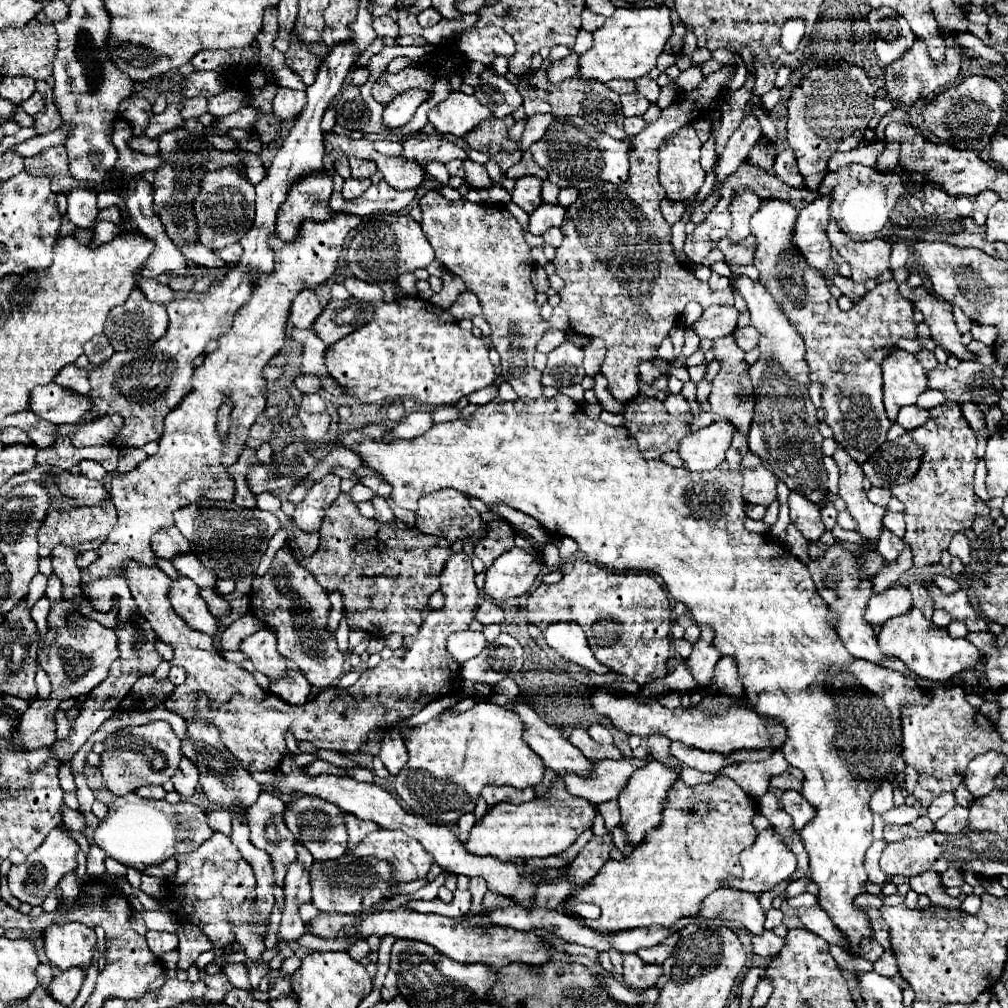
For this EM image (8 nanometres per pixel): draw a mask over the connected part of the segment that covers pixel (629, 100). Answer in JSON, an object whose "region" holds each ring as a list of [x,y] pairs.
{"region":[[[639,92],[621,96],[621,110],[625,116],[643,116],[649,106],[651,106],[649,100],[645,96],[641,96]]]}

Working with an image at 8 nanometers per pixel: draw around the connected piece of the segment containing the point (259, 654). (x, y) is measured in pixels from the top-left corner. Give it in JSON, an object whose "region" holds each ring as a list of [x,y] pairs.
{"region":[[[261,628],[251,638],[245,638],[241,644],[241,650],[249,656],[249,660],[255,664],[255,670],[265,674],[271,682],[285,678],[291,668],[287,666],[285,658],[277,652],[277,638],[273,632]]]}

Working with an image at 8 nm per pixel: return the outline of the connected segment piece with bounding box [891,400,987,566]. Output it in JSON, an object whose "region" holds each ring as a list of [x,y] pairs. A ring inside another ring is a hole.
{"region":[[[947,400],[945,404],[931,408],[929,420],[915,430],[907,430],[907,434],[911,434],[913,442],[923,448],[923,458],[917,474],[907,484],[901,484],[891,492],[905,504],[907,534],[903,540],[913,548],[915,566],[939,562],[939,554],[947,550],[955,532],[963,532],[973,542],[973,548],[979,550],[977,554],[985,560],[985,544],[977,546],[975,534],[971,530],[977,514],[973,492],[977,438],[969,422],[963,418],[961,406]]]}

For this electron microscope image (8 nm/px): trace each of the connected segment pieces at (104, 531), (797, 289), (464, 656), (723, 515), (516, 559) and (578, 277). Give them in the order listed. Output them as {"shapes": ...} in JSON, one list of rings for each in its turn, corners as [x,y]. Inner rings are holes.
{"shapes":[[[[47,476],[43,482],[47,484],[47,490],[51,494],[51,506],[49,506],[43,526],[39,530],[39,546],[47,546],[47,548],[55,548],[59,544],[77,546],[87,540],[107,536],[113,530],[113,526],[117,522],[117,512],[111,502],[103,502],[99,506],[73,506],[73,502],[69,498],[63,498],[63,494],[59,494],[59,488],[55,486],[55,480],[51,476]],[[55,508],[61,508],[61,510],[55,510]],[[61,538],[67,542],[61,542]]],[[[771,198],[763,200],[757,212],[751,216],[751,232],[757,238],[757,250],[755,250],[755,266],[761,274],[759,282],[767,288],[767,292],[773,296],[773,300],[779,304],[783,314],[789,318],[789,322],[797,328],[801,338],[805,340],[805,360],[811,368],[811,380],[823,382],[823,404],[825,410],[825,422],[833,428],[835,440],[845,446],[851,458],[869,458],[883,442],[885,434],[891,428],[891,420],[885,414],[883,408],[883,394],[881,394],[881,360],[895,348],[899,338],[915,338],[915,322],[913,322],[913,304],[901,296],[899,286],[891,282],[879,284],[875,290],[867,291],[866,295],[849,311],[843,311],[837,306],[837,300],[831,296],[827,278],[821,270],[815,270],[807,264],[803,254],[799,254],[795,242],[793,242],[793,226],[795,218],[799,216],[799,210],[791,206],[789,202]],[[857,388],[861,388],[861,394],[853,394]]],[[[463,630],[463,632],[455,632],[447,638],[447,650],[457,662],[475,658],[485,646],[487,646],[487,640],[485,640],[483,632]]],[[[557,394],[553,398],[537,398],[537,400],[529,400],[529,398],[519,398],[515,402],[503,402],[499,398],[493,398],[489,404],[479,406],[469,418],[459,418],[453,422],[443,422],[443,424],[433,424],[423,436],[413,438],[413,440],[393,440],[389,444],[385,444],[383,432],[387,428],[385,426],[377,426],[371,424],[363,430],[355,430],[355,432],[347,432],[347,434],[339,434],[337,442],[353,452],[357,452],[365,464],[369,468],[373,468],[375,472],[383,474],[383,478],[393,486],[391,498],[395,500],[397,506],[407,508],[407,510],[415,510],[417,508],[417,500],[429,492],[441,490],[441,488],[455,488],[467,496],[475,496],[479,500],[483,500],[485,504],[495,504],[495,502],[503,502],[527,516],[533,516],[551,536],[569,536],[579,544],[579,552],[583,552],[585,556],[593,558],[593,562],[599,562],[603,566],[615,568],[615,570],[649,570],[655,572],[657,576],[661,576],[667,584],[669,594],[683,602],[689,610],[689,614],[693,616],[693,622],[697,626],[711,626],[715,630],[715,648],[723,654],[723,656],[731,656],[735,658],[737,664],[737,672],[739,678],[743,682],[745,688],[745,698],[747,704],[753,712],[757,712],[759,716],[765,718],[773,718],[777,722],[781,722],[787,728],[787,740],[783,744],[783,754],[785,760],[799,768],[805,774],[803,780],[803,796],[805,800],[815,808],[815,818],[811,822],[807,822],[807,826],[801,830],[801,838],[805,844],[805,850],[809,854],[809,874],[813,878],[813,882],[819,886],[819,906],[831,916],[831,920],[835,922],[835,926],[839,930],[843,930],[849,936],[851,948],[855,952],[859,952],[859,942],[867,936],[873,936],[871,926],[869,926],[869,918],[865,910],[853,908],[853,898],[861,892],[865,892],[865,882],[867,882],[867,874],[863,870],[863,856],[867,852],[867,848],[873,842],[871,836],[871,828],[873,828],[873,812],[869,808],[869,800],[873,796],[873,792],[891,782],[893,776],[897,772],[903,772],[905,762],[901,758],[903,750],[901,750],[901,712],[903,706],[927,706],[927,702],[931,702],[931,694],[929,690],[921,688],[913,678],[905,676],[903,672],[897,670],[889,670],[885,666],[879,664],[871,664],[867,660],[859,660],[847,654],[845,646],[841,644],[841,640],[837,638],[837,632],[827,624],[827,604],[825,600],[819,596],[819,592],[815,590],[815,586],[811,584],[811,576],[809,570],[803,562],[799,562],[793,554],[789,554],[783,544],[769,540],[769,536],[765,534],[755,534],[749,532],[743,522],[745,522],[745,502],[741,496],[741,472],[737,462],[739,460],[731,460],[731,470],[729,472],[719,472],[719,470],[709,470],[709,472],[689,472],[685,468],[673,468],[667,466],[661,460],[645,460],[639,452],[639,446],[633,438],[629,438],[627,428],[625,426],[609,426],[601,420],[591,420],[583,414],[583,410],[565,394]]],[[[521,548],[507,550],[507,554],[501,554],[485,570],[487,580],[483,592],[497,602],[527,594],[541,572],[541,566],[543,558],[537,554],[527,554]]],[[[723,64],[699,88],[681,92],[671,106],[661,110],[657,122],[647,124],[643,132],[629,140],[631,172],[627,182],[619,186],[599,182],[567,208],[561,226],[563,242],[553,258],[555,274],[565,280],[565,288],[559,292],[561,308],[567,312],[575,332],[605,340],[607,356],[601,374],[607,378],[613,398],[623,404],[639,396],[639,364],[657,356],[661,342],[667,338],[673,322],[683,314],[687,302],[695,300],[703,308],[711,304],[733,304],[731,288],[713,292],[707,282],[697,280],[687,266],[677,262],[671,248],[671,226],[659,210],[665,190],[657,180],[661,142],[675,134],[675,130],[707,116],[721,102],[725,86],[733,76],[735,66]],[[597,306],[603,306],[603,312],[597,312]]]]}

